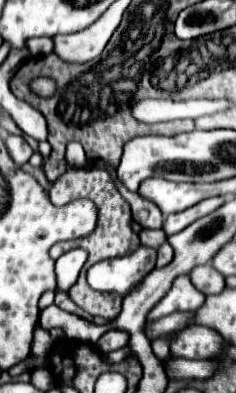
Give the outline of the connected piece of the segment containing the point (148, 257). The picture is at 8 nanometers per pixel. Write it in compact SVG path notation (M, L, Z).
M140 244L132 254L94 264L88 270L88 286L92 290L112 290L124 298L154 268L156 250Z

